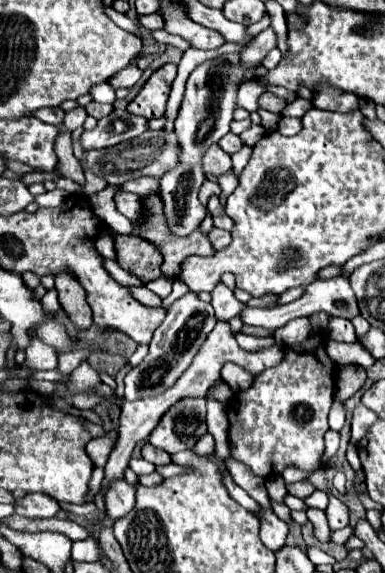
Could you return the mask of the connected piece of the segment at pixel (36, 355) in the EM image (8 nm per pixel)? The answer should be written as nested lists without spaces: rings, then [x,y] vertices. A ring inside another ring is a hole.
[[[31,331],[31,341],[25,347],[25,355],[27,355],[25,367],[31,367],[35,371],[37,369],[57,369],[57,351],[45,345],[43,341],[39,341],[33,331]]]

